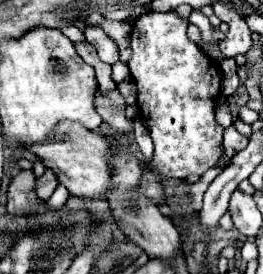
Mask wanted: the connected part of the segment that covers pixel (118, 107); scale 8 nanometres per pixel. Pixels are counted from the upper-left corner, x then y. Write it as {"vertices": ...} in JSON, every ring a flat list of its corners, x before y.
{"vertices":[[97,88,95,92,95,110,97,114,103,118,103,122,107,122,111,126,111,130,115,132,129,132,131,122,125,118,125,100,119,94,119,90,115,88,109,94,101,94,101,90]]}

